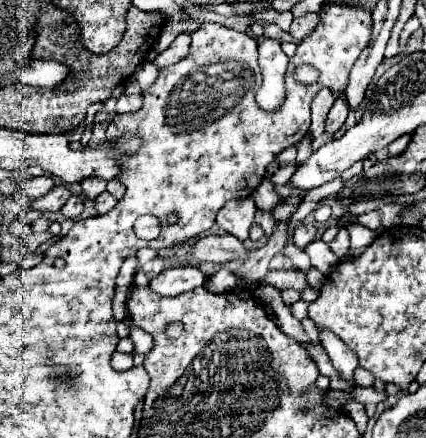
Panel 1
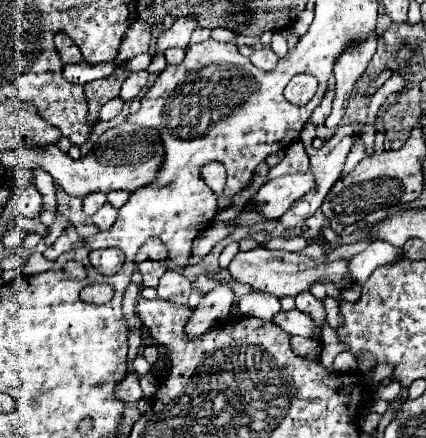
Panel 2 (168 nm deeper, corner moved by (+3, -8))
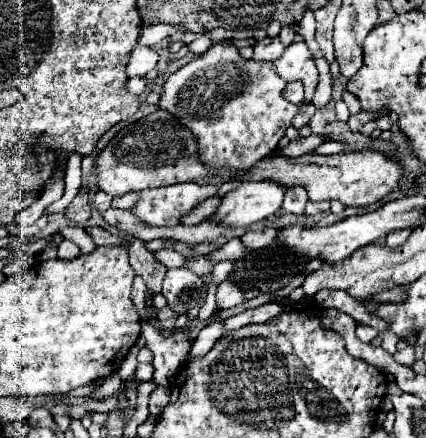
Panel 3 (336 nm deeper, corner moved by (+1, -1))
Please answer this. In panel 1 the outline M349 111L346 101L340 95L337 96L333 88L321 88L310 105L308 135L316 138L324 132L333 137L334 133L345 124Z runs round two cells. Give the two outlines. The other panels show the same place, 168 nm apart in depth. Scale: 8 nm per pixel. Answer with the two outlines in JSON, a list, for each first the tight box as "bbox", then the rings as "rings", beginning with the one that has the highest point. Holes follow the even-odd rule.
[{"bbox":[308,87,336,138],"rings":[[[325,87],[321,88],[313,98],[310,105],[310,128],[308,131],[310,137],[316,138],[321,136],[323,132],[325,133],[325,122],[336,97],[333,88]]]},{"bbox":[325,95,349,137],"rings":[[[338,95],[328,114],[327,121],[325,122],[325,133],[328,133],[329,136],[333,137],[334,133],[339,131],[341,126],[345,124],[349,111],[349,106],[346,101]]]}]

